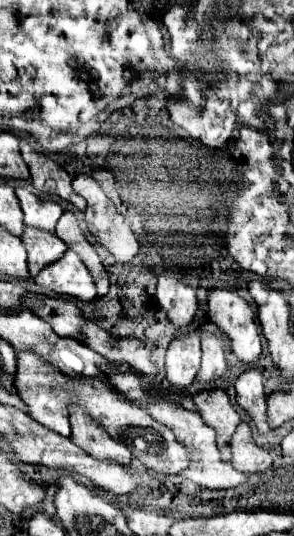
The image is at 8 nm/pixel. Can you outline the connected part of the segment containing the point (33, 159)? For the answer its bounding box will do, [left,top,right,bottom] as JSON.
[22,147,86,211]

